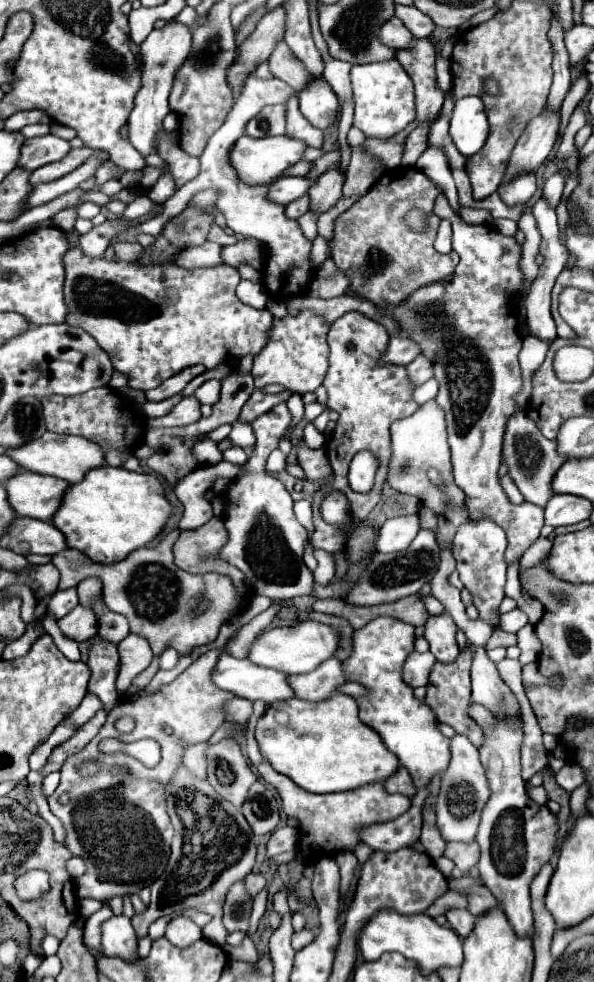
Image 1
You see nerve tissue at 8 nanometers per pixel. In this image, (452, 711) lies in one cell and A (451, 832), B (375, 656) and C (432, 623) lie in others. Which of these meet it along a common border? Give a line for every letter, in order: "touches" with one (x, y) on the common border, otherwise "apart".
A: touches (469, 739)
B: touches (430, 709)
C: touches (450, 661)

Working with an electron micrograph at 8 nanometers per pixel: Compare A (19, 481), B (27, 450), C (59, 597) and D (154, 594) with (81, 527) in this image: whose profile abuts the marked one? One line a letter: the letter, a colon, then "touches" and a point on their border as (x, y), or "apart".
A: touches (61, 502)
B: touches (87, 473)
C: apart
D: touches (105, 564)

